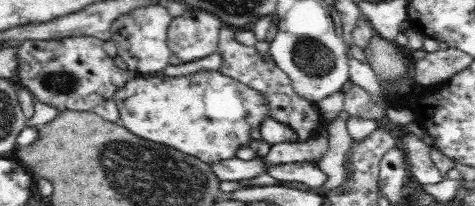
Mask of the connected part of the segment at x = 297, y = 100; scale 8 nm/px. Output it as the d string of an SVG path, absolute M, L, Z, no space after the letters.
M223 26L221 29L217 53L221 57L222 63L217 72L257 91L266 102L268 117L273 125L291 128L297 142L309 142L317 134L317 130L325 125L319 105L313 104L309 99L295 92L292 81L274 63L272 57L263 61L253 46L246 46L234 41L232 38L235 32L237 31L234 27Z

